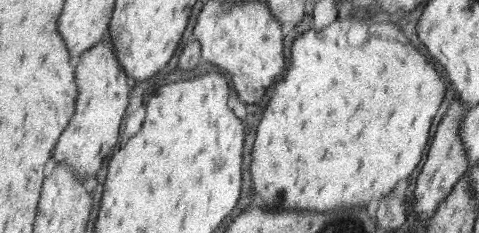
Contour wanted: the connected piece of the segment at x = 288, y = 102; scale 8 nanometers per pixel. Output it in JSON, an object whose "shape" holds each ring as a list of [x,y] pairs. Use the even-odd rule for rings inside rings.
{"shape":[[[347,19],[337,21],[323,31],[310,28],[295,38],[291,48],[293,65],[287,70],[285,77],[275,87],[274,95],[265,108],[265,113],[257,129],[256,141],[252,149],[250,175],[253,175],[255,195],[261,197],[265,207],[271,209],[291,209],[291,211],[331,211],[339,207],[365,207],[373,201],[385,199],[399,184],[405,180],[421,163],[423,153],[429,145],[429,135],[433,121],[445,101],[445,81],[441,73],[434,69],[427,56],[417,49],[399,49],[399,43],[409,45],[409,39],[399,29],[397,23],[371,23],[369,19]]]}

